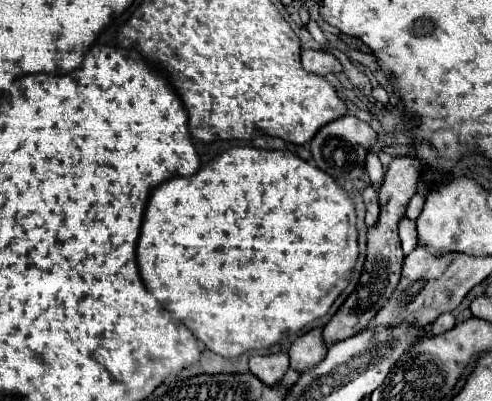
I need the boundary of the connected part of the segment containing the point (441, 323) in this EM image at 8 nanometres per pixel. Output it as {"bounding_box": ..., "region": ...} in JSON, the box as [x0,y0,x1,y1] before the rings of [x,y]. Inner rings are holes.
{"bounding_box":[431,313,455,335],"region":[[[443,313],[435,319],[435,323],[431,325],[431,333],[433,335],[441,335],[445,331],[449,331],[451,327],[455,327],[455,317],[451,313]]]}

